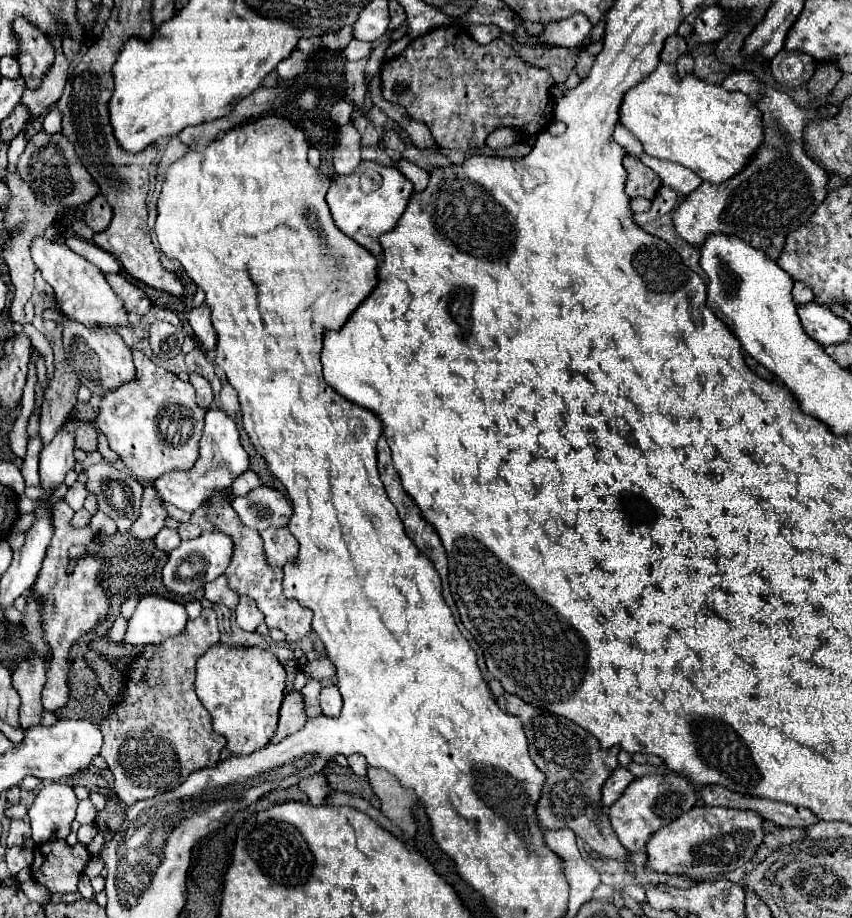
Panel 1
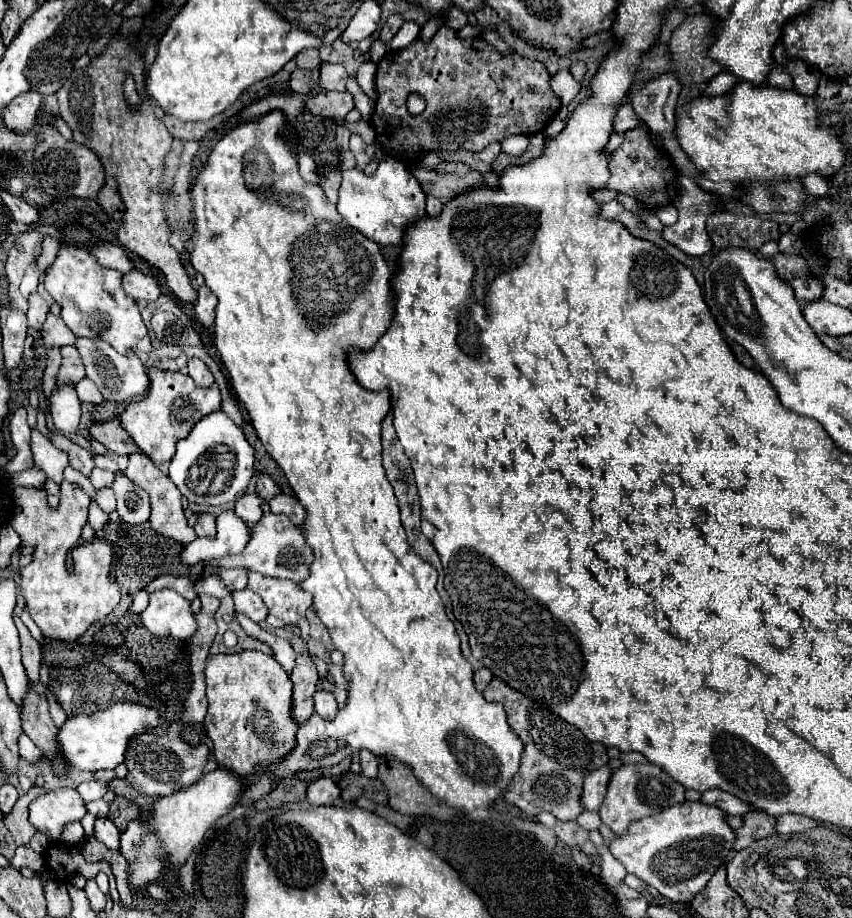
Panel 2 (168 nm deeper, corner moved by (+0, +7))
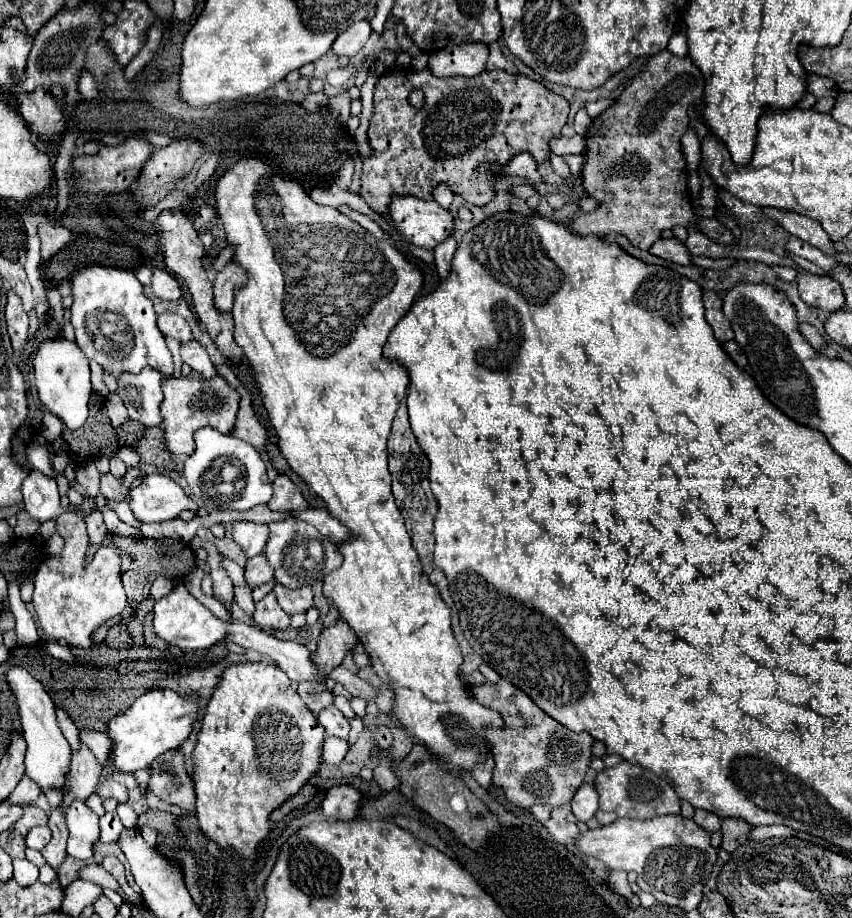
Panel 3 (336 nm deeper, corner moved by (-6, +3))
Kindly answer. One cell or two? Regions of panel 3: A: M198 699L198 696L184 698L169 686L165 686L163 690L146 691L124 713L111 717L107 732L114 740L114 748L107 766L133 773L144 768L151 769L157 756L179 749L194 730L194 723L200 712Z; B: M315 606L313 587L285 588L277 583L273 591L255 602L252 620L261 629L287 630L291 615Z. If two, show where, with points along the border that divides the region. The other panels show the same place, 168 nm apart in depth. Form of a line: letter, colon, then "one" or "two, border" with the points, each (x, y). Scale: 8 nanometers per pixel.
A: one
B: two, border (273, 591), (279, 605), (290, 615)

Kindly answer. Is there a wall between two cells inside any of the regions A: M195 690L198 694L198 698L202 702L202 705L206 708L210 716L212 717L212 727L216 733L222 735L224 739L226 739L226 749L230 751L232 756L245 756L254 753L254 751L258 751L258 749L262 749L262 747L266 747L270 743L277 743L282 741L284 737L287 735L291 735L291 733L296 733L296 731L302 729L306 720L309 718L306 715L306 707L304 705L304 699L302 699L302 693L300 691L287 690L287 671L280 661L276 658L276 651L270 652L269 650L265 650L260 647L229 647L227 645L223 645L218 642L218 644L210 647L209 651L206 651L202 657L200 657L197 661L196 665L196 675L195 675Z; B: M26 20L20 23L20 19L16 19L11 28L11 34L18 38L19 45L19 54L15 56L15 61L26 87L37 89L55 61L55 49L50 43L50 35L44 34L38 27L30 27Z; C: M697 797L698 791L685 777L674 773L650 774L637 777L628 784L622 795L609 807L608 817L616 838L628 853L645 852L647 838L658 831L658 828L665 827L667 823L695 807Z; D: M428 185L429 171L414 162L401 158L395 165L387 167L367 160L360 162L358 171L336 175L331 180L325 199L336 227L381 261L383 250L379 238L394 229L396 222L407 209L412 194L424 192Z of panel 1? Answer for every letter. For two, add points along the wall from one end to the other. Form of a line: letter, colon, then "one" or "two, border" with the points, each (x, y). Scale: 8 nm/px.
A: two, border (286, 691), (280, 705), (278, 721), (275, 731), (271, 736), (271, 742)
B: one
C: one
D: two, border (396, 164), (396, 167), (413, 185), (415, 191)

